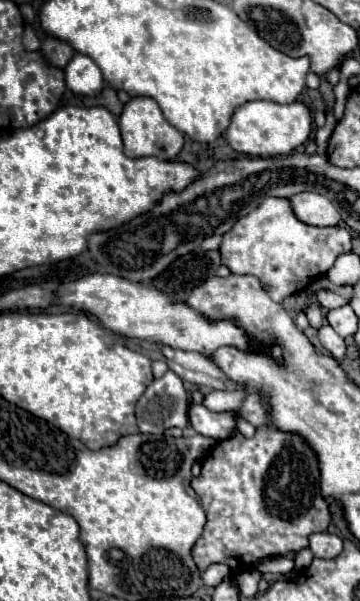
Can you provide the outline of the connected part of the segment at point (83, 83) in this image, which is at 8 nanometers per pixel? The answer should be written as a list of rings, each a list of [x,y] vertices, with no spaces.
[[[76,53],[64,69],[64,75],[66,87],[76,95],[98,95],[104,89],[104,79],[98,65],[86,55]]]

